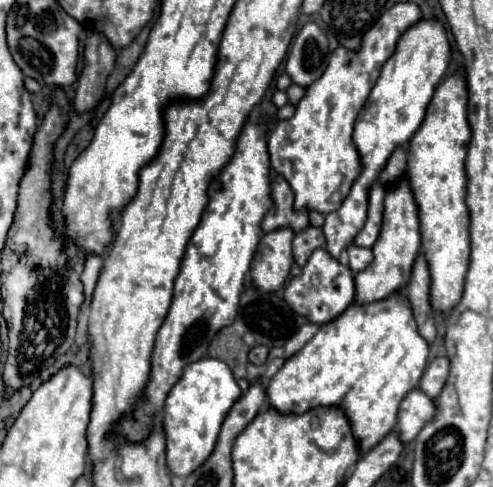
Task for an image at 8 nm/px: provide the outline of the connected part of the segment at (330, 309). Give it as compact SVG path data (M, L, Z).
M315 249L307 265L303 267L303 273L299 277L293 277L285 287L283 299L289 303L289 307L295 313L307 317L311 323L317 323L317 325L329 323L339 313L343 313L347 305L351 305L351 301L355 299L353 271L347 265L333 259L325 249Z

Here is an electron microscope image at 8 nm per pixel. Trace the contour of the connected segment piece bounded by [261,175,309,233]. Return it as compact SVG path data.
M277 175L271 183L271 199L273 207L265 213L261 229L263 233L275 231L277 227L291 227L295 233L305 229L309 225L309 211L307 209L295 209L295 195L281 175Z

